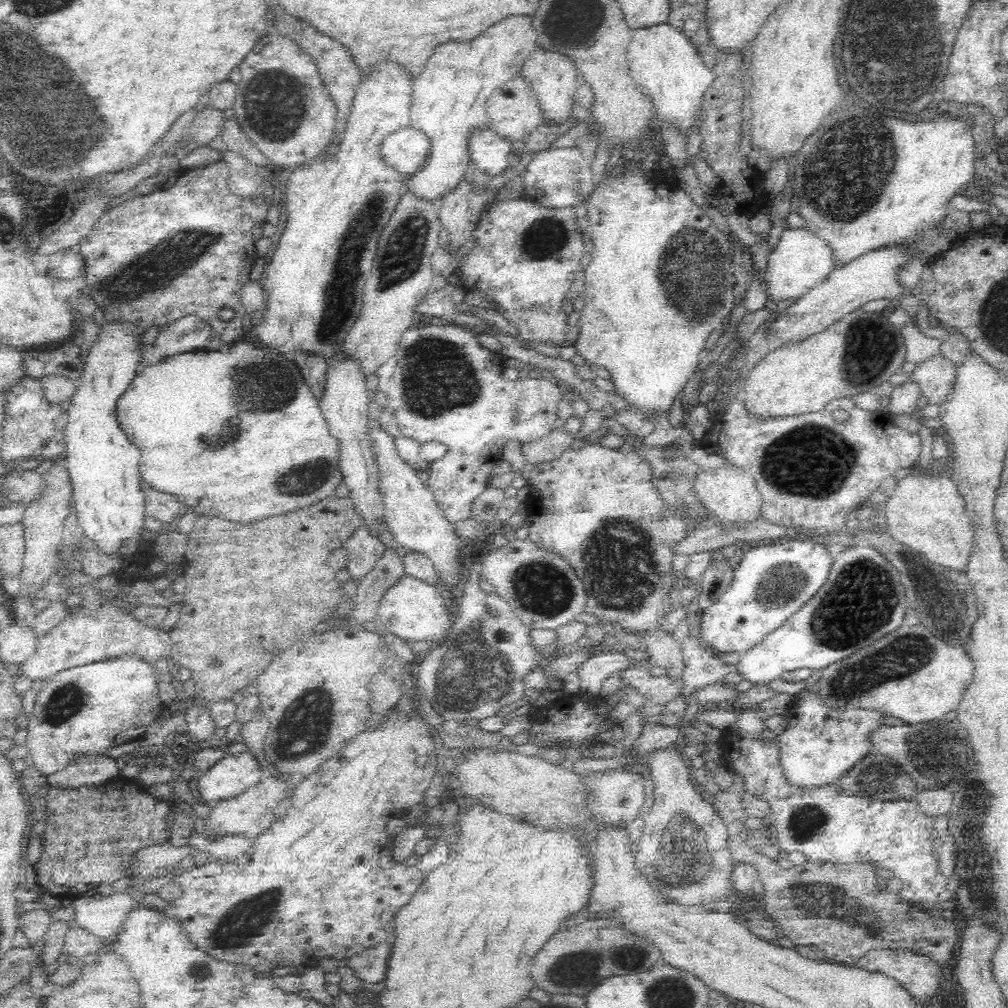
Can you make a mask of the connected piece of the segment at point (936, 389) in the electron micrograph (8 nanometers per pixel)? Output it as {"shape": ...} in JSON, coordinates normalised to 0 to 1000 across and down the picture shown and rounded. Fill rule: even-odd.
{"shape":[[[931,349],[921,356],[909,358],[906,362],[900,365],[900,377],[911,382],[911,385],[914,387],[914,392],[921,397],[921,400],[932,402],[936,399],[936,395],[942,387],[945,380],[947,361],[935,354]]]}

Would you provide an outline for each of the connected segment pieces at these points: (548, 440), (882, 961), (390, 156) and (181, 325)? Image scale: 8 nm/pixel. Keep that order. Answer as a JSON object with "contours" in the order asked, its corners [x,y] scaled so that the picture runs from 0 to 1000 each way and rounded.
{"contours":[[[[558,426],[544,430],[538,435],[517,439],[517,447],[523,459],[528,463],[535,459],[545,458],[554,454],[562,445],[569,440],[569,433]]],[[[864,942],[852,952],[850,960],[863,965],[873,965],[885,970],[914,995],[933,982],[935,962],[929,955],[922,954],[917,948],[911,948],[902,942]]],[[[400,127],[381,139],[379,153],[385,165],[391,165],[401,177],[407,177],[420,167],[421,161],[427,159],[429,141],[417,129]]],[[[187,313],[179,315],[177,319],[169,321],[165,329],[159,329],[153,342],[158,344],[161,354],[168,354],[179,349],[213,348],[218,347],[220,337],[210,322],[198,314]]]]}

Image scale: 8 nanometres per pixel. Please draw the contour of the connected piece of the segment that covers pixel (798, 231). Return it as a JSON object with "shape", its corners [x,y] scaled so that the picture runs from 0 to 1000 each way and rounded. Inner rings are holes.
{"shape":[[[799,224],[795,226],[780,227],[775,236],[769,242],[762,255],[762,266],[755,270],[759,278],[759,289],[768,300],[793,297],[805,286],[813,280],[817,280],[821,272],[825,271],[829,262],[825,245],[815,236],[801,228]]]}

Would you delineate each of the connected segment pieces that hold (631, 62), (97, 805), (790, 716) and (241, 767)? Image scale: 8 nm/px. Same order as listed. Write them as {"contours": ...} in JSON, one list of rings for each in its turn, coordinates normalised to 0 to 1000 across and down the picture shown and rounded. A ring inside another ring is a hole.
{"contours":[[[[663,22],[629,29],[622,46],[622,59],[627,80],[639,86],[639,92],[647,96],[651,109],[649,124],[665,120],[681,131],[687,125],[692,126],[694,101],[709,74],[697,64],[688,43],[679,31]]],[[[113,774],[105,778],[62,784],[50,782],[44,794],[45,824],[41,829],[43,845],[35,857],[36,873],[43,885],[58,891],[77,892],[102,875],[112,876],[125,869],[126,852],[137,842],[169,835],[171,806],[167,795],[152,792],[131,779],[113,782]]],[[[802,680],[794,694],[780,708],[780,724],[771,730],[778,769],[787,779],[815,780],[831,775],[852,754],[866,745],[864,728],[875,721],[880,708],[849,701],[823,701],[814,694],[813,686]]],[[[250,747],[224,749],[203,764],[196,773],[195,783],[204,797],[211,797],[242,786],[259,770],[257,756]]]]}

